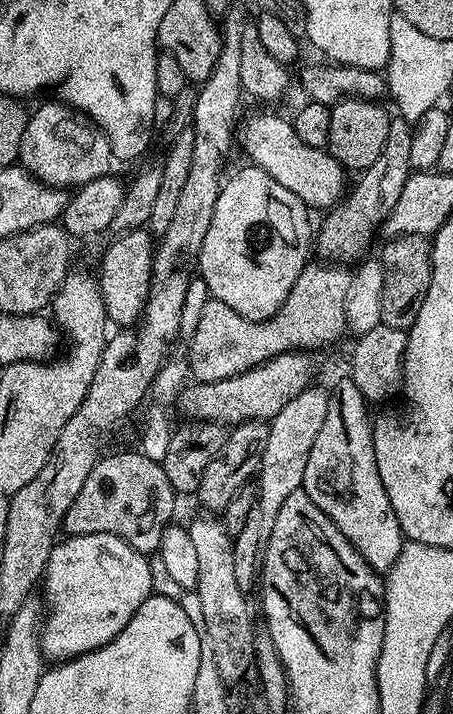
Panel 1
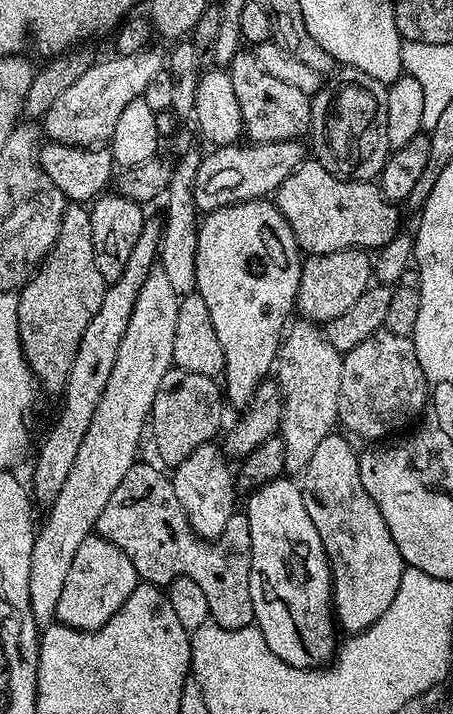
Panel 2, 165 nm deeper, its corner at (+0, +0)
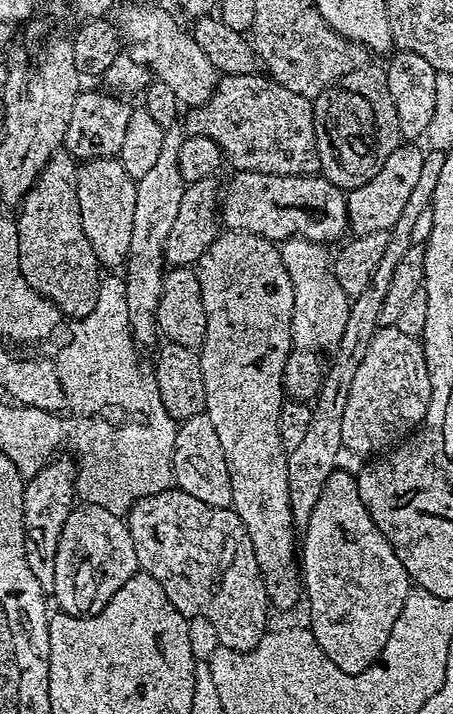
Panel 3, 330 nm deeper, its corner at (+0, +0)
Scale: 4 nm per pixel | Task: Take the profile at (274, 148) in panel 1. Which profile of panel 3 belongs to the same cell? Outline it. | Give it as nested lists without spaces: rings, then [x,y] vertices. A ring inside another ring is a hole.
[[[128,4],[124,9],[122,8],[119,9],[121,12],[120,20],[118,19],[118,31],[126,45],[126,55],[153,73],[155,79],[166,82],[166,86],[171,86],[174,94],[178,94],[181,105],[197,108],[200,104],[207,104],[208,99],[216,90],[218,73],[211,65],[210,59],[206,58],[206,54],[196,44],[191,31],[187,27],[184,29],[164,8],[151,8],[148,4]]]

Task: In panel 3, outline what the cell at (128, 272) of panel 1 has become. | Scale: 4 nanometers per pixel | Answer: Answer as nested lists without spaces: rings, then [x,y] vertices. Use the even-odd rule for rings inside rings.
[[[119,159],[86,160],[77,167],[78,210],[82,214],[82,230],[90,238],[90,246],[105,269],[116,270],[130,254],[130,238],[134,238],[134,194],[136,180],[126,174]]]

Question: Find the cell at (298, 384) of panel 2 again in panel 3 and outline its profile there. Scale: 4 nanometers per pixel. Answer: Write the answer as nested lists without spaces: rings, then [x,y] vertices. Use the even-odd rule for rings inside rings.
[[[293,238],[283,241],[279,250],[286,274],[290,274],[290,286],[294,286],[294,310],[290,318],[293,345],[321,354],[327,353],[327,348],[328,351],[335,350],[342,338],[342,330],[346,330],[350,297],[342,286],[338,286],[338,278],[334,278],[329,249],[309,240]]]

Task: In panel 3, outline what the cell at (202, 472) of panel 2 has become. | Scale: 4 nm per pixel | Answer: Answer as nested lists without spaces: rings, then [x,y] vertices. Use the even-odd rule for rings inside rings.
[[[202,411],[194,414],[194,418],[179,421],[170,440],[170,455],[175,487],[198,498],[198,502],[206,502],[206,506],[232,507],[232,487],[226,454],[222,450],[222,441],[214,430],[214,422],[210,422],[207,412]]]

